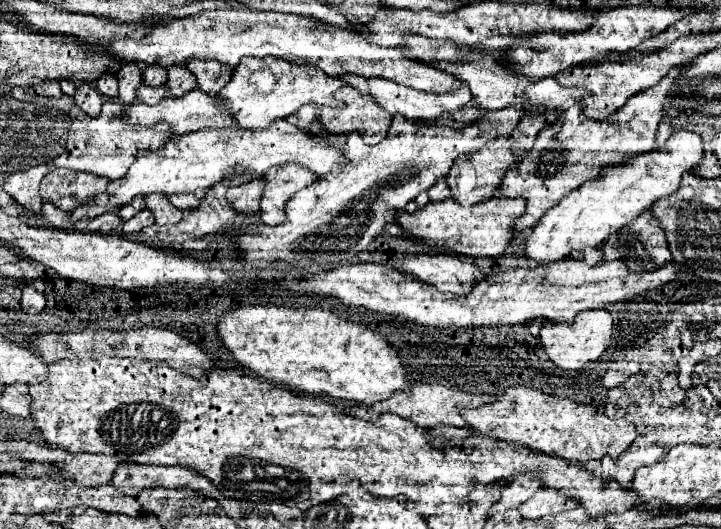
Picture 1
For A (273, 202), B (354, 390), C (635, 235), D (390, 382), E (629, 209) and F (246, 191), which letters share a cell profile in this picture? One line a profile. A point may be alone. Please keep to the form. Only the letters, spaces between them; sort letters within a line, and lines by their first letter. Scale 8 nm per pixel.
A
B D
C
E
F

